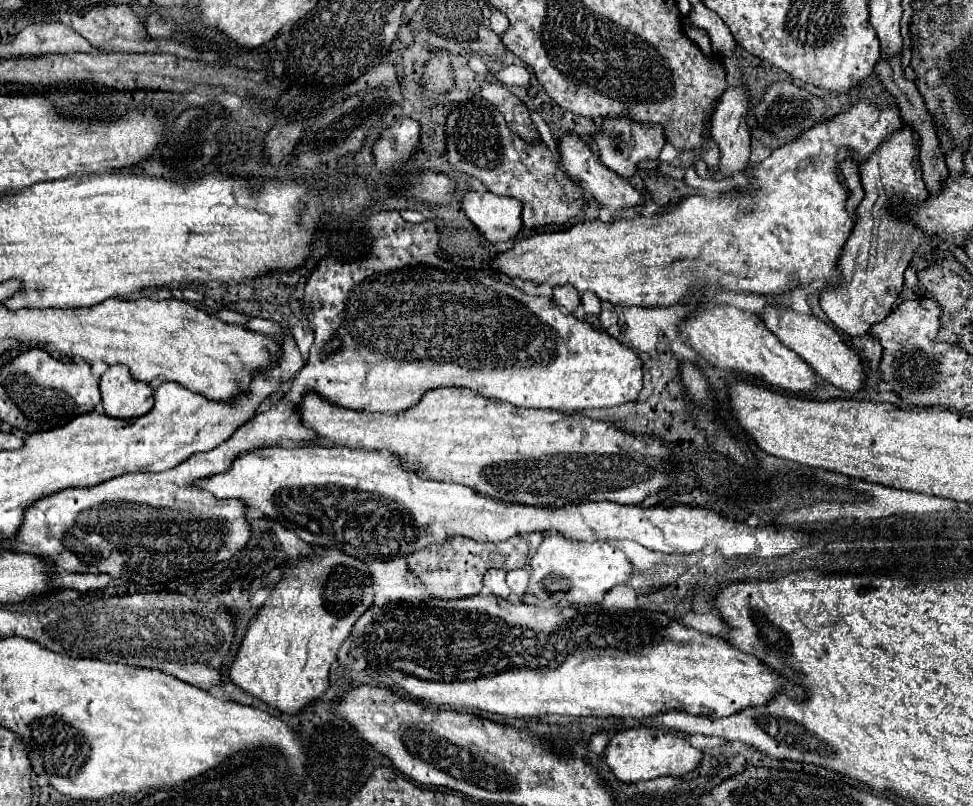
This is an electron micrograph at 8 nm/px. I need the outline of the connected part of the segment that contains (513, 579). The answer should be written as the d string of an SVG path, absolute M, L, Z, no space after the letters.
M512 570L512 572L508 572L508 586L510 586L514 596L524 594L524 590L528 586L528 578L530 578L528 570Z

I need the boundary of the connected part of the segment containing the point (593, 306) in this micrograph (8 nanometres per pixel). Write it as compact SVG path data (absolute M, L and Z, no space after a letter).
M586 292L586 294L582 294L582 306L584 306L586 314L596 314L598 316L602 302L592 292Z

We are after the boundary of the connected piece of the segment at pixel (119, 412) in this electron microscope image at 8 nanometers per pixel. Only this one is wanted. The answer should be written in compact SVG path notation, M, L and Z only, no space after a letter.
M110 366L102 374L100 392L104 412L112 418L138 418L154 404L148 382L132 380L124 366Z

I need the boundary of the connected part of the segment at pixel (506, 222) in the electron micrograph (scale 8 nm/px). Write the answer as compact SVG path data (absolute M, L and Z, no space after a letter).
M470 190L462 200L462 208L492 244L516 238L522 228L522 204L508 196Z

